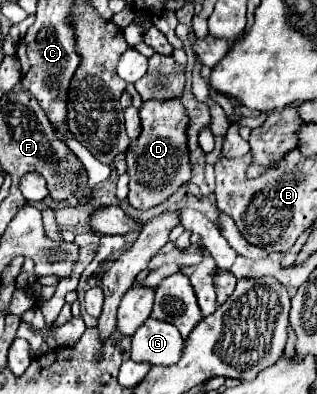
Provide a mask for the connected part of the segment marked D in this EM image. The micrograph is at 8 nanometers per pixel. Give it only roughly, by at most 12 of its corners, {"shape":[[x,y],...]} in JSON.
{"shape":[[180,98],[140,106],[128,202],[148,210],[192,178]]}

